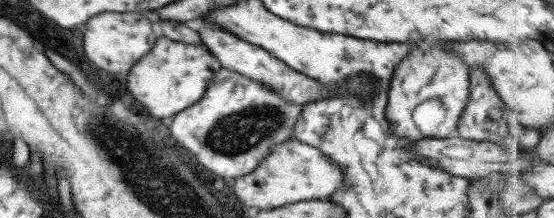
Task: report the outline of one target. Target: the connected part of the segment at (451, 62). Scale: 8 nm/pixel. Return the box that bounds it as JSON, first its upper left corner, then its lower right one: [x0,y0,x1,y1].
[384,41,468,142]

